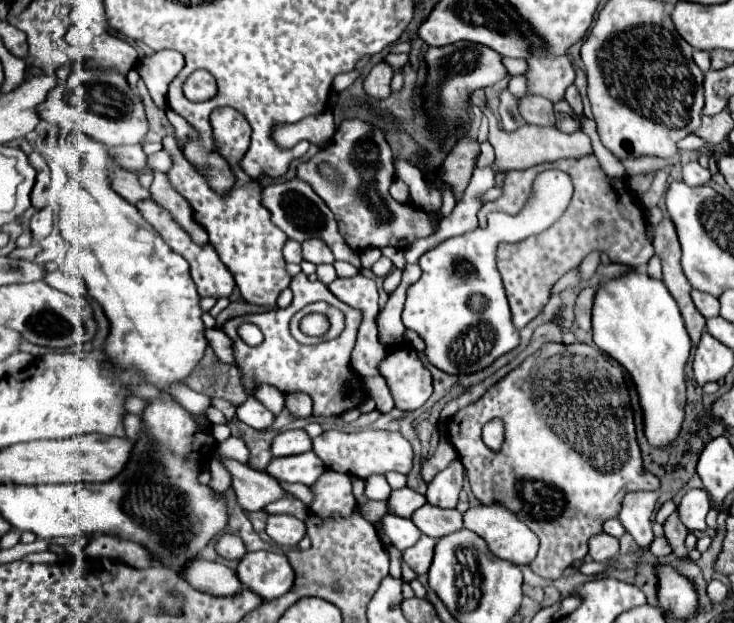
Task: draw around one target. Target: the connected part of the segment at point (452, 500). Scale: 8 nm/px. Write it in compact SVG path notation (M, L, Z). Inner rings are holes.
M455 458L443 472L439 472L427 490L427 502L439 508L455 508L459 502L459 492L465 480L465 470L459 458Z

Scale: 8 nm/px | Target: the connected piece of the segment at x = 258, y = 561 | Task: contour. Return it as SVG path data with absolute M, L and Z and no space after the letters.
M247 552L237 566L241 584L263 600L283 596L293 586L293 576L293 568L285 554Z

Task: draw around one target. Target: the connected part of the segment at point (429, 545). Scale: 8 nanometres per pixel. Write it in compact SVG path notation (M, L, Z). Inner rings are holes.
M421 536L419 542L413 548L407 548L403 552L403 560L405 564L419 576L419 574L427 574L429 566L431 566L431 558L433 558L433 548L435 548L435 538L429 536Z

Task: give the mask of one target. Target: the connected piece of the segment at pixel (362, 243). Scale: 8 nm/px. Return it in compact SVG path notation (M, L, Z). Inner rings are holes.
M359 118L343 120L333 142L307 162L299 164L297 178L307 182L313 188L313 192L325 200L325 204L335 214L339 234L345 238L349 248L357 252L369 246L407 248L417 238L425 238L435 232L435 224L429 218L429 214L417 206L411 206L413 204L411 198L409 204L401 204L389 196L389 184L393 182L393 154L385 140L383 130L365 120ZM319 162L329 162L343 176L343 184L335 186L321 178L321 174L317 172Z

